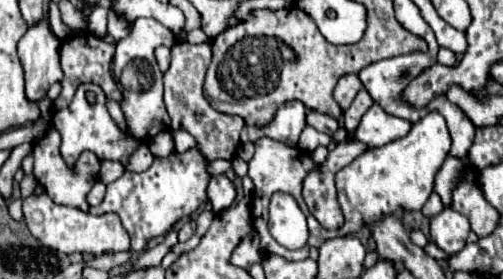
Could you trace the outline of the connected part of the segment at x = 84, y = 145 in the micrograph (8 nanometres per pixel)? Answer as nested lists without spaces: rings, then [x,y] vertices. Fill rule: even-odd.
[[[93,83],[79,85],[79,91],[75,93],[71,105],[57,111],[51,121],[53,121],[55,129],[61,133],[61,151],[65,151],[65,161],[67,161],[69,167],[75,167],[81,151],[93,151],[101,161],[107,161],[107,159],[109,161],[123,161],[127,165],[129,155],[139,147],[137,137],[133,137],[129,129],[123,131],[111,119],[111,115],[107,113],[107,107],[105,107],[105,95]],[[87,91],[95,93],[95,103],[87,101],[87,95],[85,95]]]

